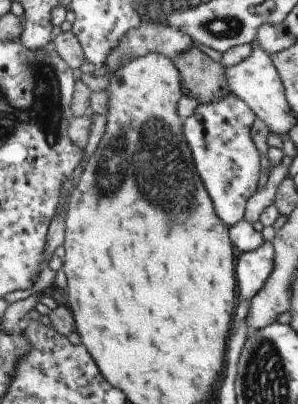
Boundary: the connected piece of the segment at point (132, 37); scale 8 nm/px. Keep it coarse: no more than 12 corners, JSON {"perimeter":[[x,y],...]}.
{"perimeter":[[145,19],[110,53],[116,71],[150,53],[172,58],[190,47],[184,33]]}

